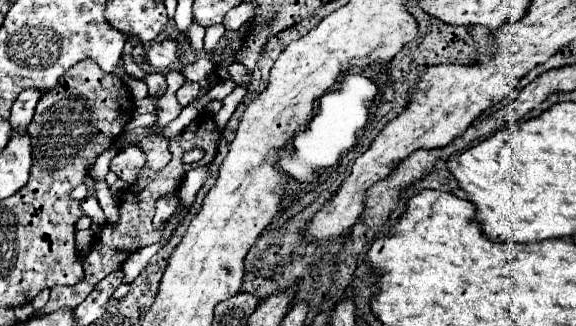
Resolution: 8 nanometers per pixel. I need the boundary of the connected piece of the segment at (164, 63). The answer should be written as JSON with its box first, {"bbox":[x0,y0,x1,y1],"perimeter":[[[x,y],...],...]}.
{"bbox":[144,40,184,70],"perimeter":[[[162,40],[162,42],[154,42],[144,56],[146,56],[146,62],[156,66],[156,68],[164,68],[164,70],[178,68],[178,70],[182,70],[184,66],[182,66],[182,62],[180,62],[176,52],[178,52],[178,44],[176,42]]]}

